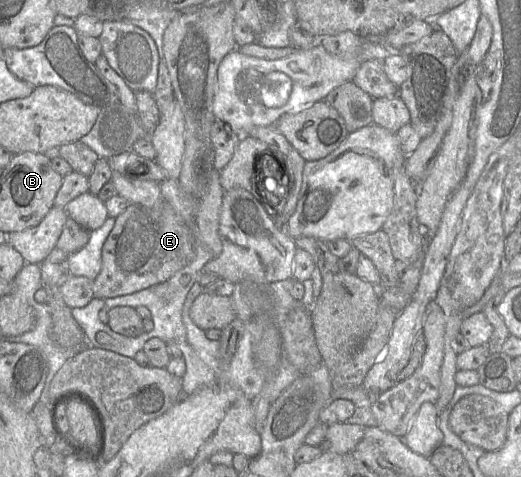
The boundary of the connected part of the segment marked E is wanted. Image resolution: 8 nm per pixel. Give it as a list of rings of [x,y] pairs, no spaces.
[[[162,197],[162,203],[155,208],[140,204],[128,204],[115,224],[102,248],[102,267],[93,281],[94,298],[107,299],[128,295],[168,281],[188,265],[195,257],[195,242],[189,226]]]

